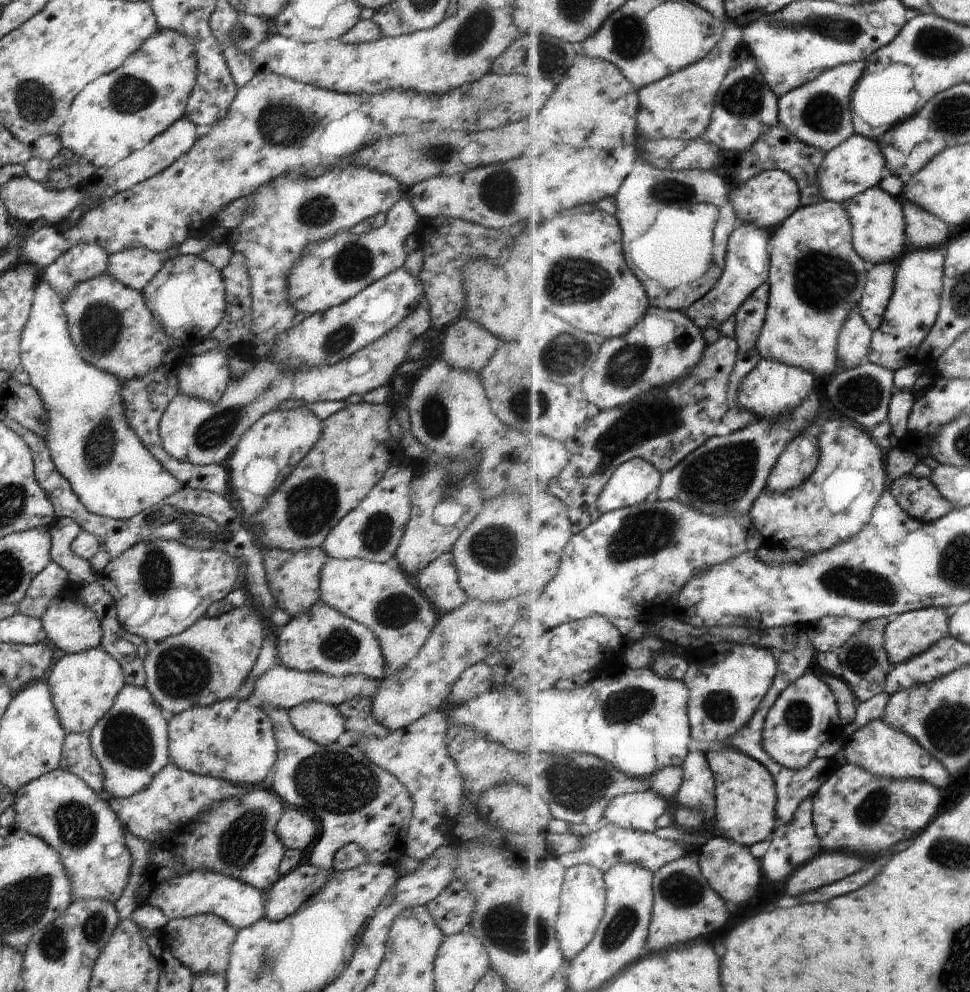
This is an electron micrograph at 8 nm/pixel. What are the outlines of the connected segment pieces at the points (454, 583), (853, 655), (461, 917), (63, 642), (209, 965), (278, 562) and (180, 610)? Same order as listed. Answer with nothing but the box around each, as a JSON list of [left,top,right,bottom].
[[413,552,469,614],[838,618,895,702],[425,880,474,936],[40,579,103,654],[158,914,237,976],[260,546,328,618],[95,539,239,644]]

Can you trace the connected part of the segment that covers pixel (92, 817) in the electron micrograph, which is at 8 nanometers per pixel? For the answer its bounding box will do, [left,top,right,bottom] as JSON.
[15,769,132,902]

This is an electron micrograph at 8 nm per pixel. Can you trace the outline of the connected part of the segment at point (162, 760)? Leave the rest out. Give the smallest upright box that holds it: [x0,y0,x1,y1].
[89,685,171,798]

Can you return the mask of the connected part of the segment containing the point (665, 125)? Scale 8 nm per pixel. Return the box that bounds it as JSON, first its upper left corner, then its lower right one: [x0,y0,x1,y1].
[639,58,722,141]

